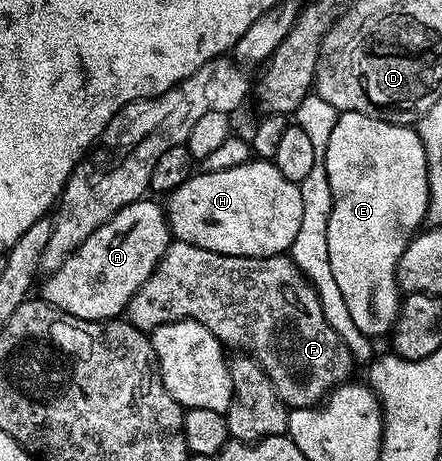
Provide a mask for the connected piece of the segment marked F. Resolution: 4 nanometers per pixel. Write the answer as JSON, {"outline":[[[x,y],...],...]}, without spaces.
{"outline":[[[173,241],[168,245],[157,269],[153,269],[153,273],[145,281],[145,285],[141,285],[137,293],[133,293],[125,319],[144,333],[182,319],[192,319],[205,325],[205,329],[217,336],[224,348],[231,350],[232,347],[232,352],[255,359],[257,365],[265,369],[269,381],[273,381],[283,402],[291,409],[322,404],[336,387],[352,378],[351,351],[328,325],[315,288],[307,282],[286,254],[270,255],[264,259],[218,255],[192,243]]]}

